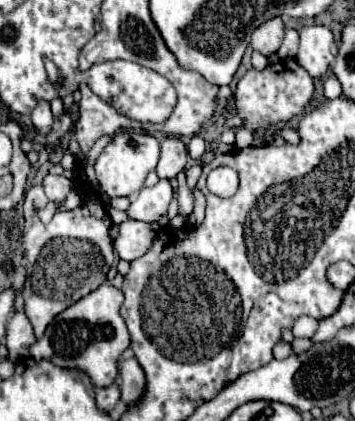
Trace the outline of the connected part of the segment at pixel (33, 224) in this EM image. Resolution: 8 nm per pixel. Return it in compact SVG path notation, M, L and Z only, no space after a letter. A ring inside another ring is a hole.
M35 185L25 193L25 235L23 249L27 253L27 279L21 297L25 299L25 313L35 329L39 339L55 315L95 291L113 265L113 245L109 237L111 219L99 199L85 197L85 203L73 211L55 213L53 219L45 225L37 209L45 207L48 199L42 185ZM61 239L79 239L79 241L61 241ZM51 297L63 297L51 299Z

